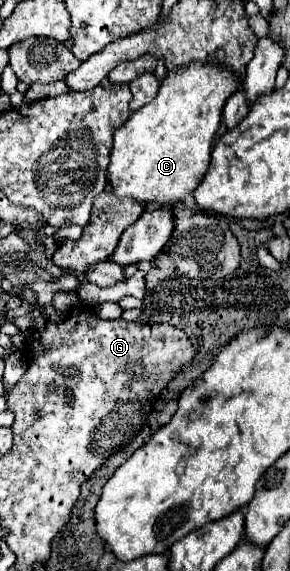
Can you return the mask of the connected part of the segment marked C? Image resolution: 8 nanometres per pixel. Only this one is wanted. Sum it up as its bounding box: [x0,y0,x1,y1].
[109,64,237,206]

